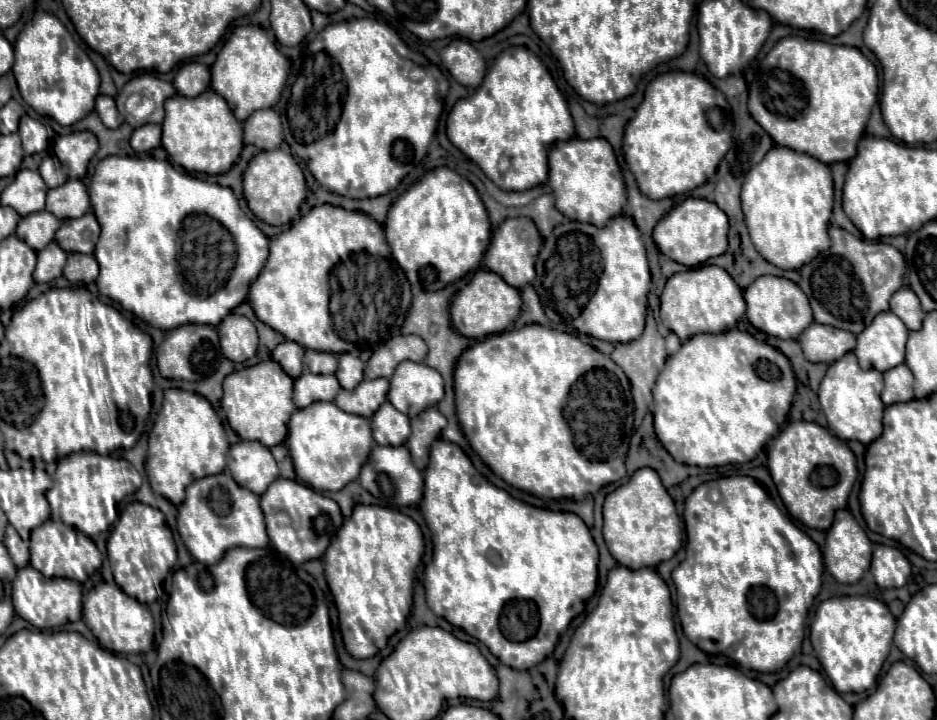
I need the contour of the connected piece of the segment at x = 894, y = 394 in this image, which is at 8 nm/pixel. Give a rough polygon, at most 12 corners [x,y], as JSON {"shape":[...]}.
{"shape":[[887,370],[881,400],[885,406],[915,398],[911,370]]}

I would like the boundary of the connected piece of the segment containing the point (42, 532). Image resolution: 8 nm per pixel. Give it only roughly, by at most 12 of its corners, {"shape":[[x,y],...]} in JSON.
{"shape":[[47,520],[31,532],[31,566],[85,582],[102,565],[82,532]]}

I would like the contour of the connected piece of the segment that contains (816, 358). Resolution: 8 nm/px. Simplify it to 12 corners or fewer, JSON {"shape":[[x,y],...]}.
{"shape":[[813,322],[799,336],[809,362],[831,364],[855,334]]}

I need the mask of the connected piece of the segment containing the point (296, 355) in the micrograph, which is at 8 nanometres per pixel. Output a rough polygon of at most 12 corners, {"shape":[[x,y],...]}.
{"shape":[[281,342],[273,360],[291,378],[303,372],[305,348],[297,342]]}

